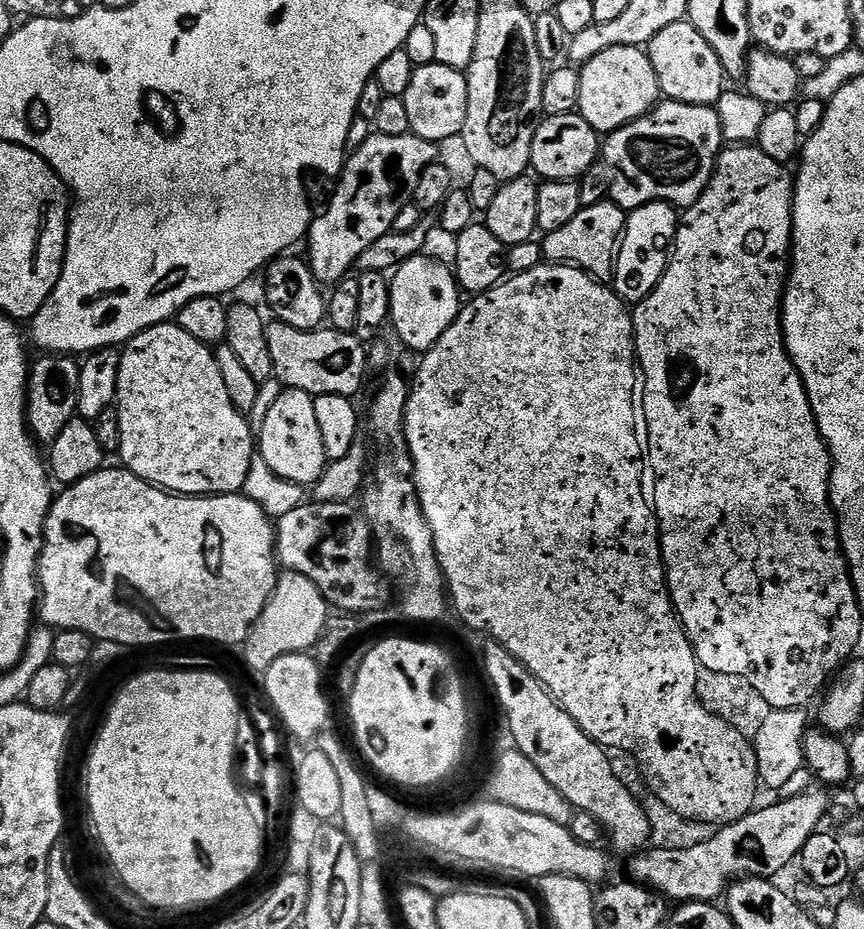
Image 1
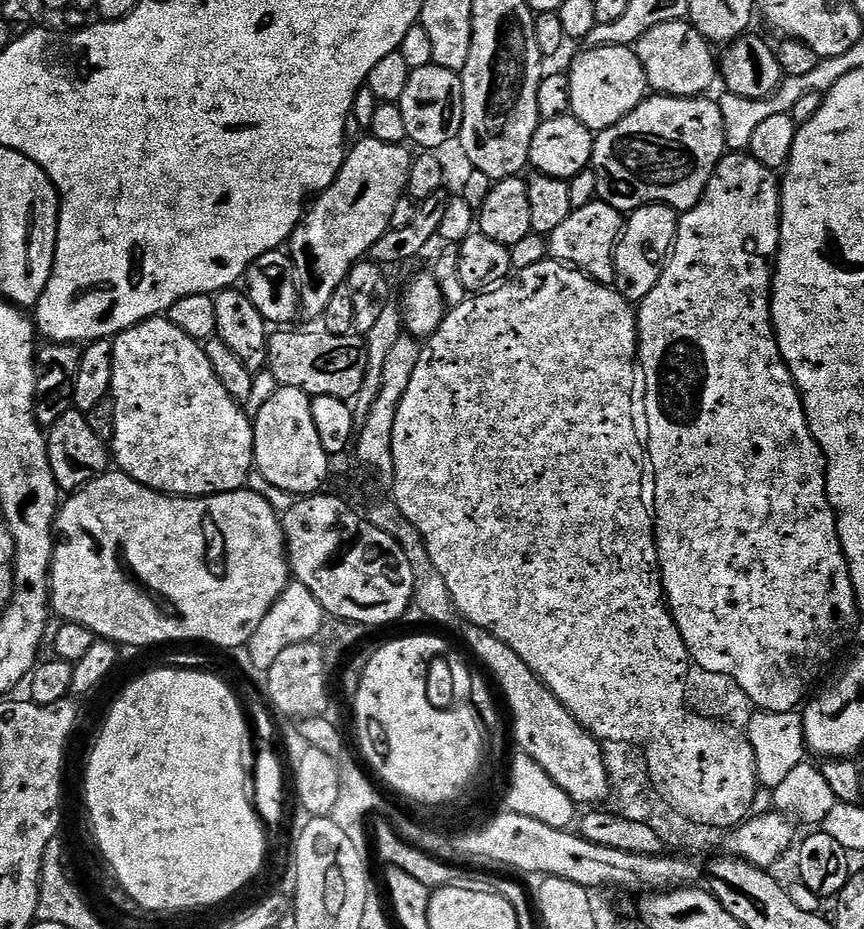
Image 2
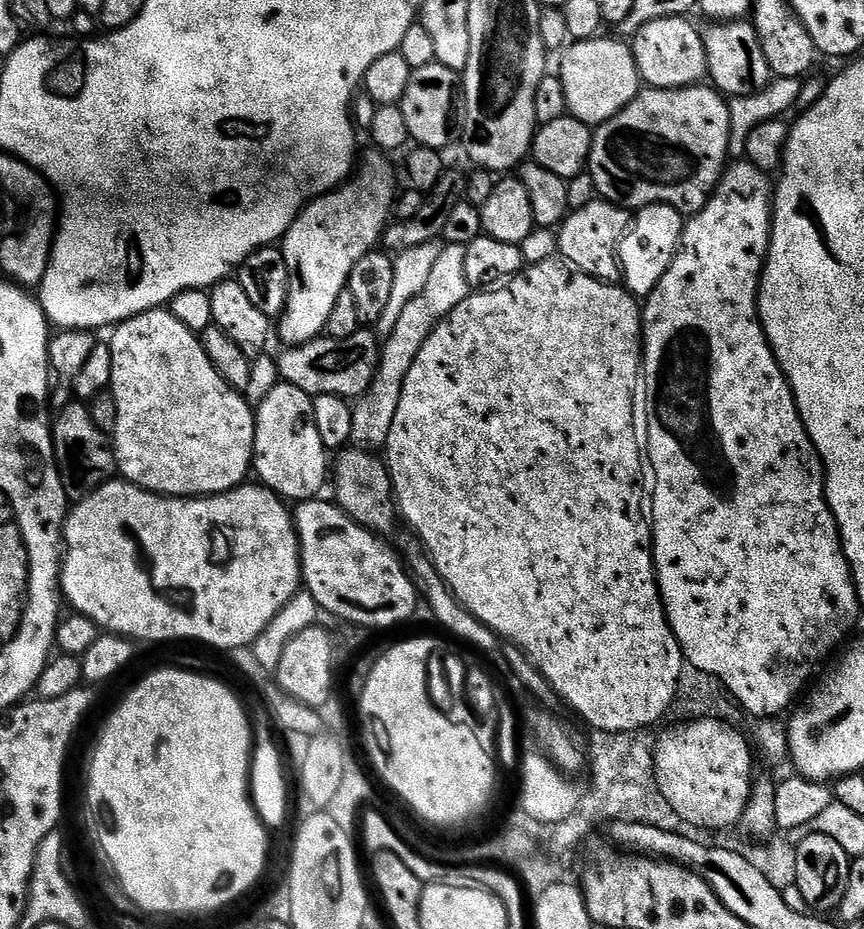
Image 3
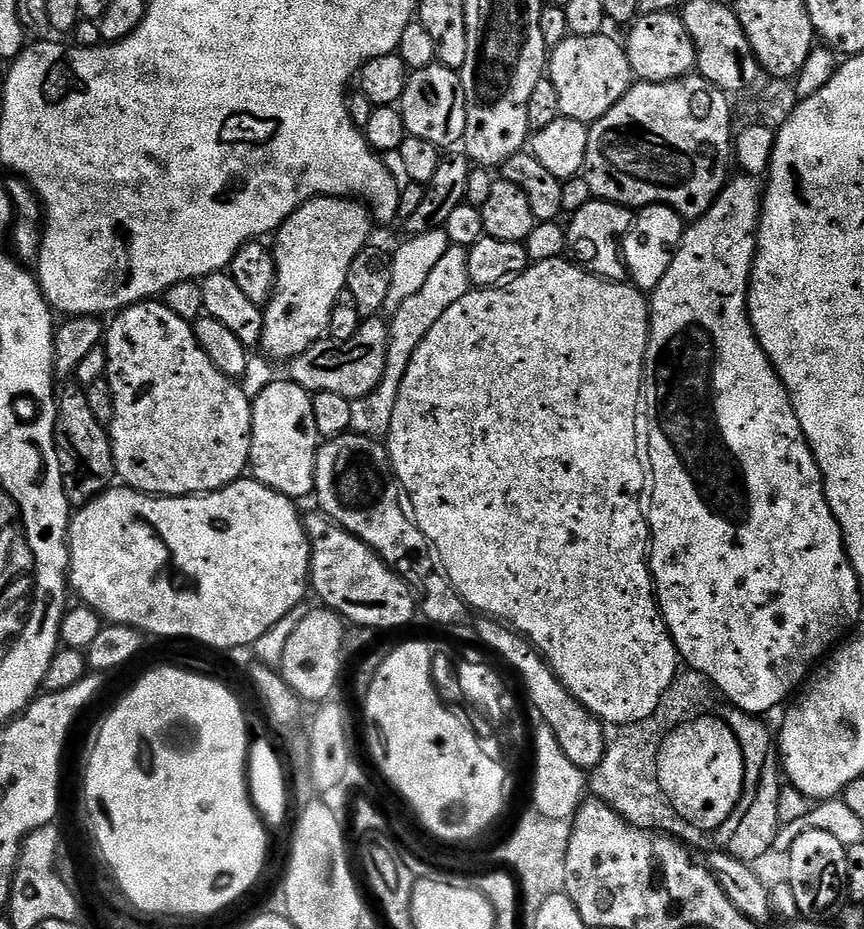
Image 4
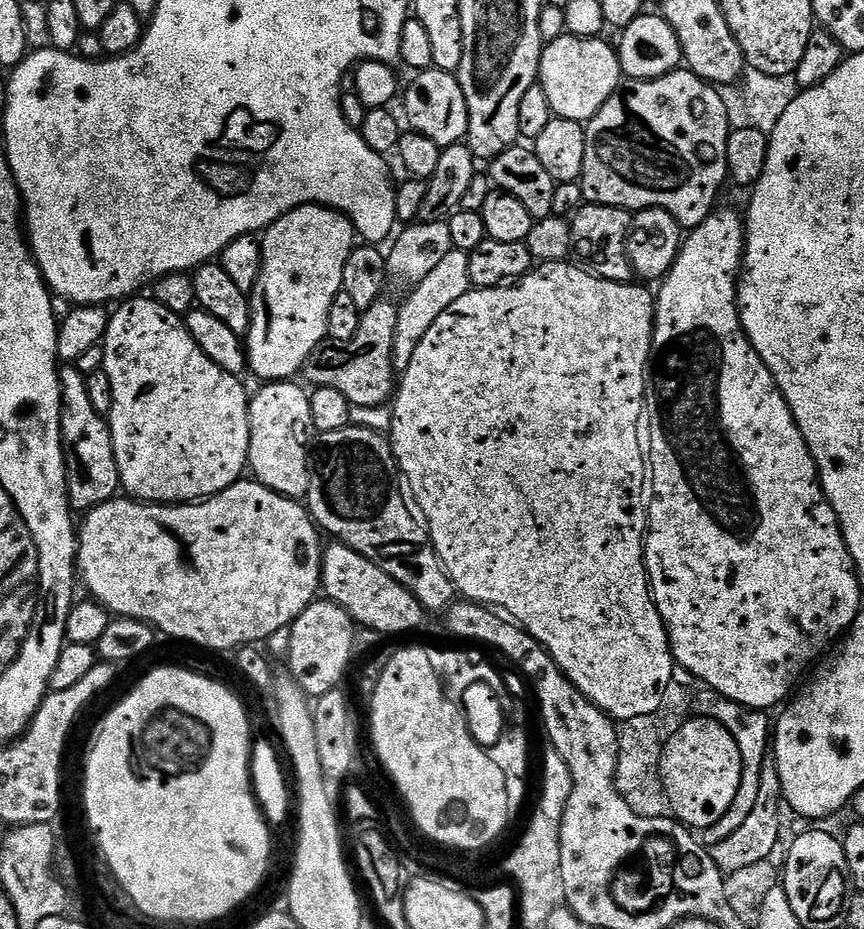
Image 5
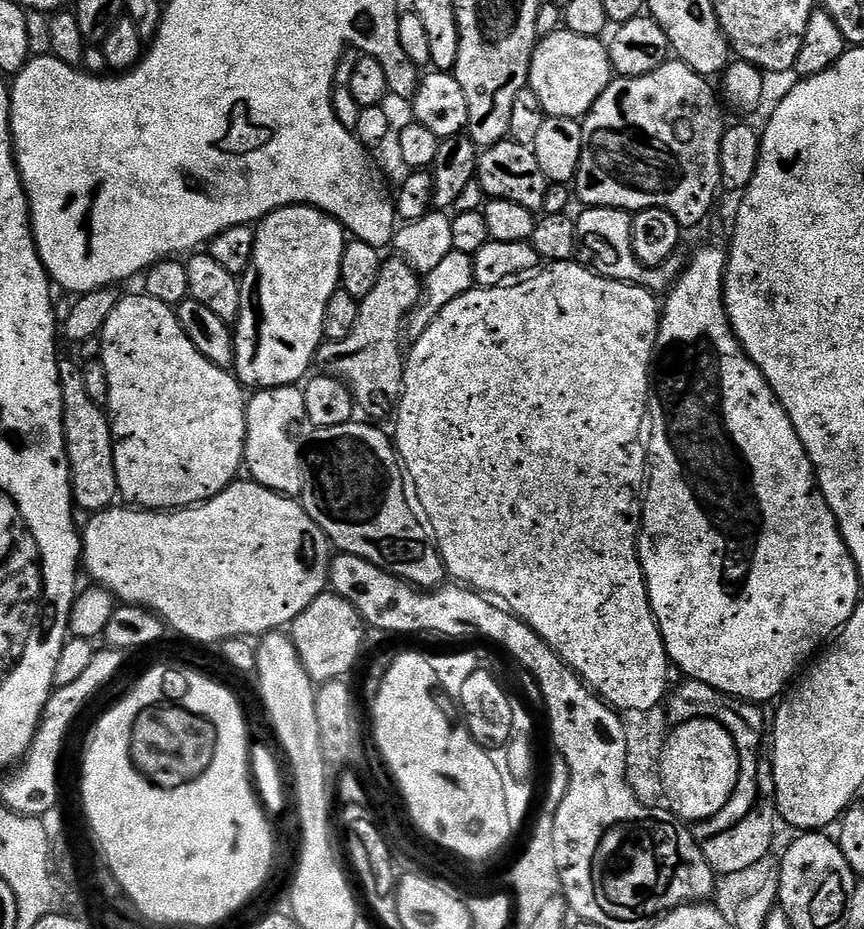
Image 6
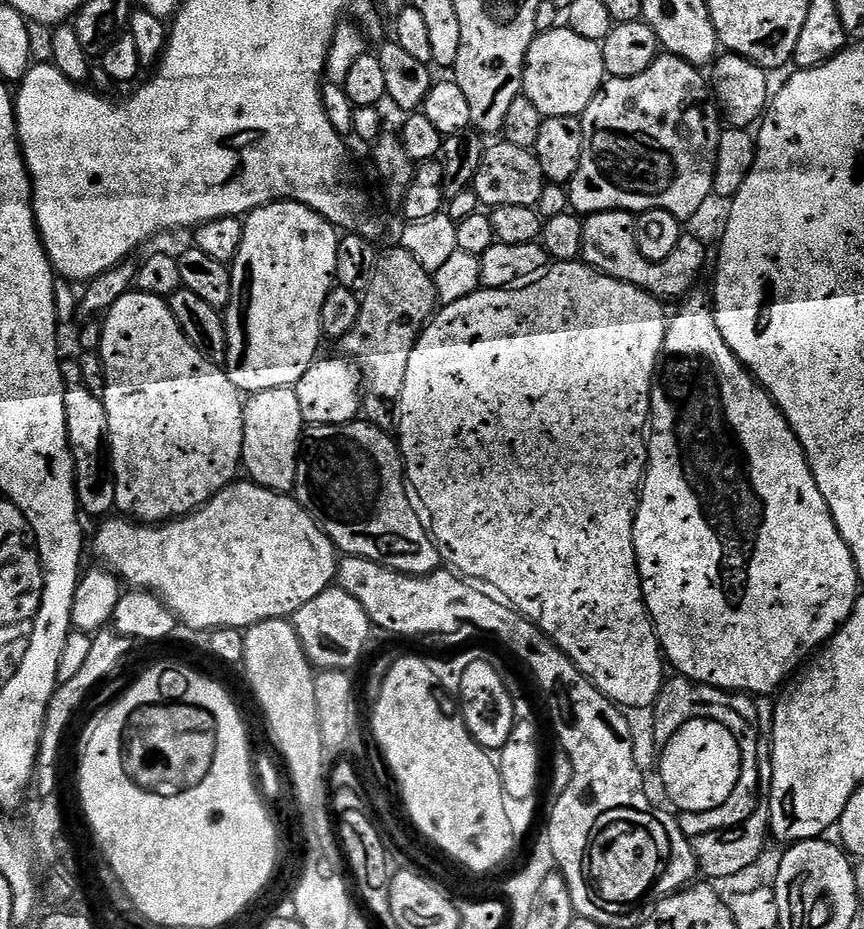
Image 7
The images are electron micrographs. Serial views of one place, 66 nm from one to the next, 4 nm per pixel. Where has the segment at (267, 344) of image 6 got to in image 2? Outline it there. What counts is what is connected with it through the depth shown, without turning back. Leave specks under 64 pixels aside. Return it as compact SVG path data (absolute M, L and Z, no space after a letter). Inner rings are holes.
M365 135L365 140L347 149L335 182L311 201L300 225L292 231L290 241L290 255L300 283L300 306L305 317L323 317L330 294L347 281L348 271L365 259L374 242L392 227L394 206L398 206L398 198L405 196L408 190L413 159L411 147Z

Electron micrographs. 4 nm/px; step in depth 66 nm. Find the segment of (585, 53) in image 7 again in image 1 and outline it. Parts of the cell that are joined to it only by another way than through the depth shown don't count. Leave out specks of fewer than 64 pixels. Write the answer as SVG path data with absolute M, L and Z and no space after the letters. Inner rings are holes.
M614 46L590 58L580 69L578 109L580 116L590 122L594 131L607 134L642 118L656 107L662 93L658 74L650 66L650 58L643 47Z

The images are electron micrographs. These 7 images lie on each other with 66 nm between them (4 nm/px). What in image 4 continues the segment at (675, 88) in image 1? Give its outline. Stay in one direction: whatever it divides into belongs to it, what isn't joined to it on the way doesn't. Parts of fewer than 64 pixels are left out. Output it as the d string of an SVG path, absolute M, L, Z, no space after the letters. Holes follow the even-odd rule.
M675 11L643 13L632 21L627 32L628 40L623 41L624 52L628 55L632 75L637 81L645 84L670 82L689 75L695 69L694 42L683 19Z

